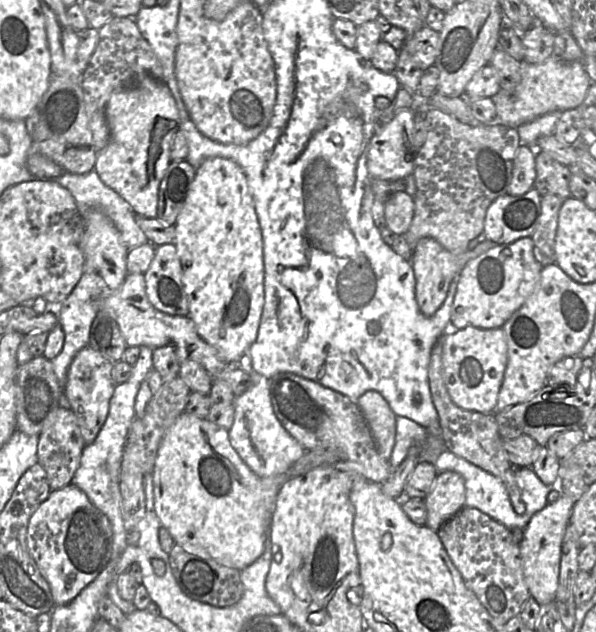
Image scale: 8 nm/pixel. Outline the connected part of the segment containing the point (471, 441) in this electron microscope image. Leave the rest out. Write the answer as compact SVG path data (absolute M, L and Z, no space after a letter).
M440 339L433 346L431 353L429 386L435 408L439 415L439 422L446 447L453 454L464 458L500 478L507 488L515 512L519 515L523 515L526 511L526 506L522 500L521 491L517 486L514 476L514 469L521 467L514 467L508 459L507 452L502 443L502 437L499 433L495 414L465 410L452 401L443 379L442 352L442 339Z

